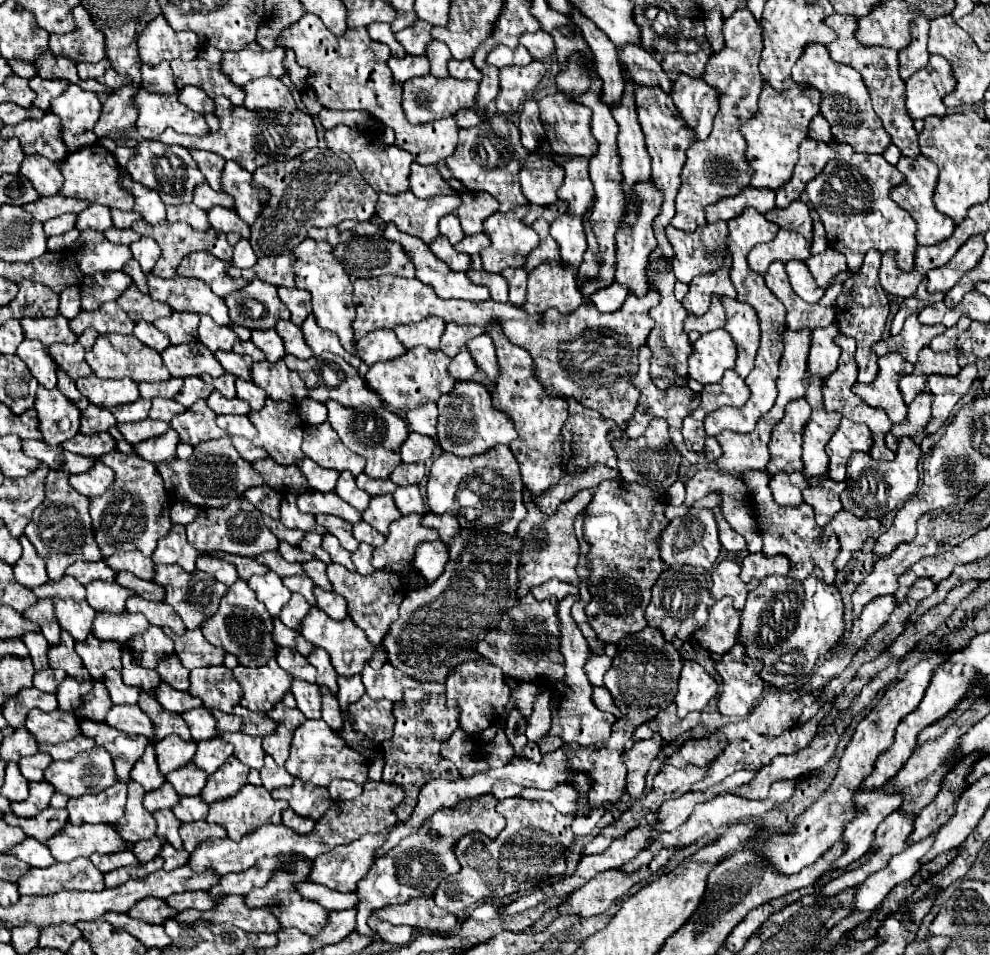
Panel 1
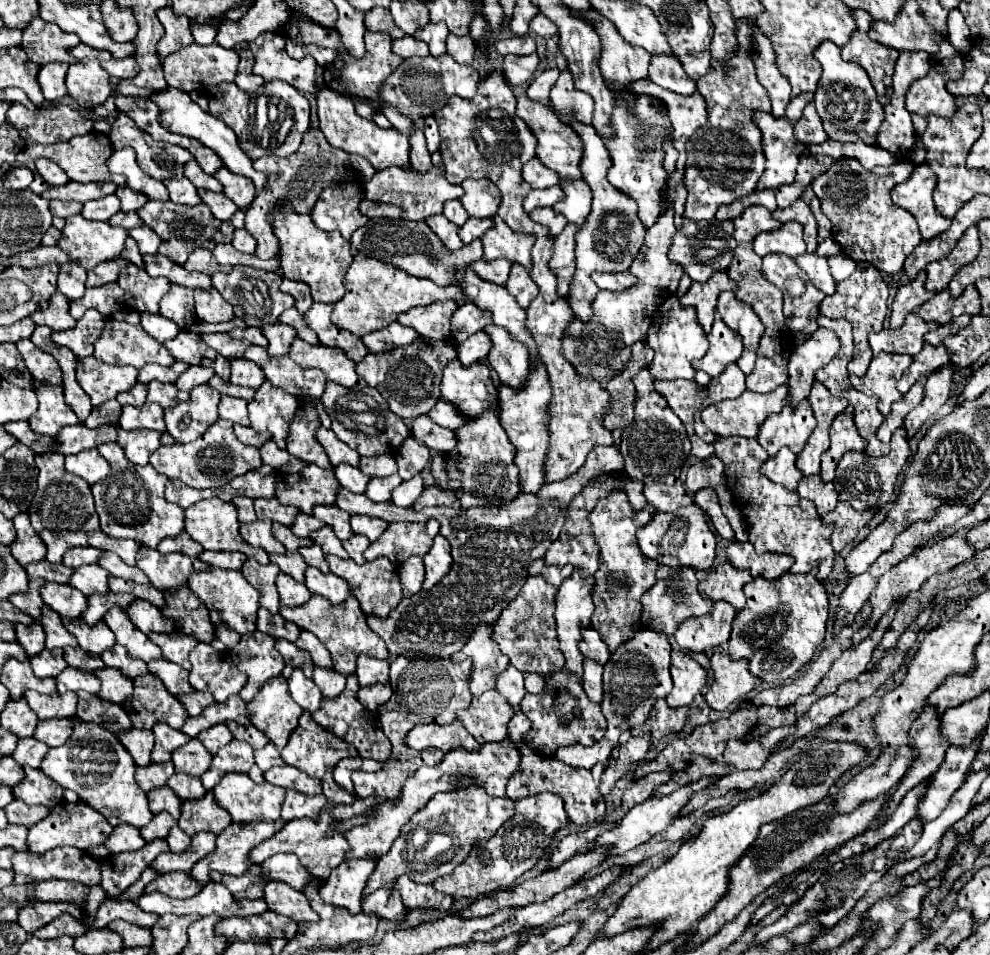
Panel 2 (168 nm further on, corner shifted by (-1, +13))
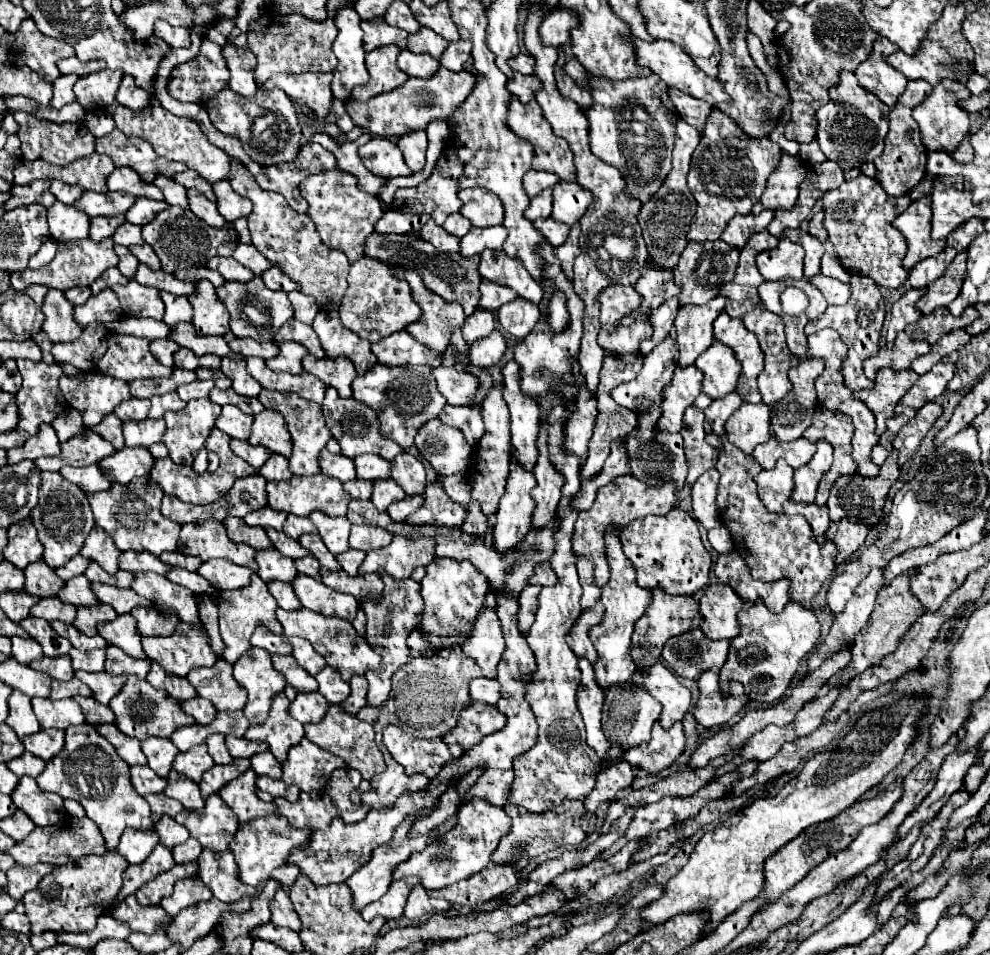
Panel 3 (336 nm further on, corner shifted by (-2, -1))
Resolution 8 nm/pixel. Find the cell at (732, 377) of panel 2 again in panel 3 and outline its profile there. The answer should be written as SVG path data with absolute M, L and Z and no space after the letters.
M737 392L727 394L727 398L713 400L709 404L709 408L705 410L705 432L707 434L723 436L725 434L725 422L727 422L727 418L741 406L741 402L743 400L737 396Z

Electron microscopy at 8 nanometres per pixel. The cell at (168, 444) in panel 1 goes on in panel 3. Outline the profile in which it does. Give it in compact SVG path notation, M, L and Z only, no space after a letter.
M121 448L115 454L103 458L99 468L109 474L111 482L127 486L135 476L147 476L153 466L153 456L147 448Z

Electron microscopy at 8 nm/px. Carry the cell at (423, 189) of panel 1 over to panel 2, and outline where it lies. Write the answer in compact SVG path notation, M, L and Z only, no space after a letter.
M414 130L410 134L410 164L414 166L416 172L424 174L432 168L432 162L430 162L430 152L426 148L426 140L424 140L424 134L422 130Z

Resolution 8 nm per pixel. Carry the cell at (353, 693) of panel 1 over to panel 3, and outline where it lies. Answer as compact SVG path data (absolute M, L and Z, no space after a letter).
M329 706L323 722L305 726L305 738L307 740L311 740L319 748L339 756L349 768L359 770L365 780L371 780L375 774L381 774L385 770L383 756L381 756L373 736L375 734L373 734L371 726L367 726L367 722L361 722L357 716L351 716L351 714L343 712L343 710L339 710L339 706Z

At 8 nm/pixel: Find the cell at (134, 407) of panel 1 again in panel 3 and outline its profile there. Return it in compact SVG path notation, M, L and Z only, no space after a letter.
M129 398L115 408L115 416L121 418L123 422L143 420L143 416L147 416L147 412L149 412L149 400L139 400L139 398Z

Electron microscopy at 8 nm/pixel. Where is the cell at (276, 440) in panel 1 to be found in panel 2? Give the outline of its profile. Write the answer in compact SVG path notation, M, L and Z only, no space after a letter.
M268 380L256 390L254 398L248 402L250 422L256 432L270 432L278 448L286 448L290 434L290 424L296 416L298 400L292 394L274 388Z

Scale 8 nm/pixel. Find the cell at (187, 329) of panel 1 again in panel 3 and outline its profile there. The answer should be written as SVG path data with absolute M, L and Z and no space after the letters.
M161 292L159 296L165 304L163 322L167 326L175 326L177 322L189 322L191 320L191 304L189 304L187 296L175 296L175 294L167 294L167 292Z

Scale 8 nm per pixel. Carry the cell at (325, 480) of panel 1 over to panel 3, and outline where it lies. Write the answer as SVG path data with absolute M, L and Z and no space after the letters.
M261 390L257 400L269 408L269 410L277 410L281 412L281 416L285 418L287 430L291 434L293 440L293 454L289 458L289 470L297 476L311 476L311 474L319 474L319 452L325 448L325 444L331 438L331 432L325 426L323 420L323 412L321 412L321 404L311 402L301 398L299 394L289 394L289 392L277 392L277 390Z

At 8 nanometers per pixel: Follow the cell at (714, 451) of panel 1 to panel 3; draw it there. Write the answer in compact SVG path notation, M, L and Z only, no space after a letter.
M725 442L715 468L721 474L717 486L717 510L721 514L721 522L731 534L735 550L749 566L751 576L763 582L777 582L787 578L791 582L790 601L807 604L813 600L821 584L834 574L834 559L837 555L835 544L830 540L823 545L817 544L805 518L771 514L765 510L765 506L759 502L753 482L753 478L761 472L761 466L751 454L743 454L743 450Z

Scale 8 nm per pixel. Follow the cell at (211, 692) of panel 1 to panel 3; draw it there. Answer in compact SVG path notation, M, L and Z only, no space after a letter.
M219 658L215 666L191 670L191 674L187 674L187 680L197 690L197 694L211 700L217 710L231 712L241 710L247 704L247 692L235 682L233 666L229 662L223 662L223 658Z

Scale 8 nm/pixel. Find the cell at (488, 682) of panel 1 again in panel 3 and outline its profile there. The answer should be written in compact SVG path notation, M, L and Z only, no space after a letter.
M481 608L475 630L471 638L461 646L461 650L479 664L485 678L495 678L499 658L505 650L505 638L501 632L501 622L493 608Z

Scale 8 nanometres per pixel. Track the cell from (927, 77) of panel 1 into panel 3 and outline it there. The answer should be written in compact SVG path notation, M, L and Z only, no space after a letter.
M947 80L947 82L939 82L939 86L933 88L931 96L913 110L913 118L919 122L923 144L927 146L927 150L953 154L959 148L959 144L969 136L969 128L971 128L969 114L957 104L959 100L967 100L969 96L971 92L967 90L967 86Z

